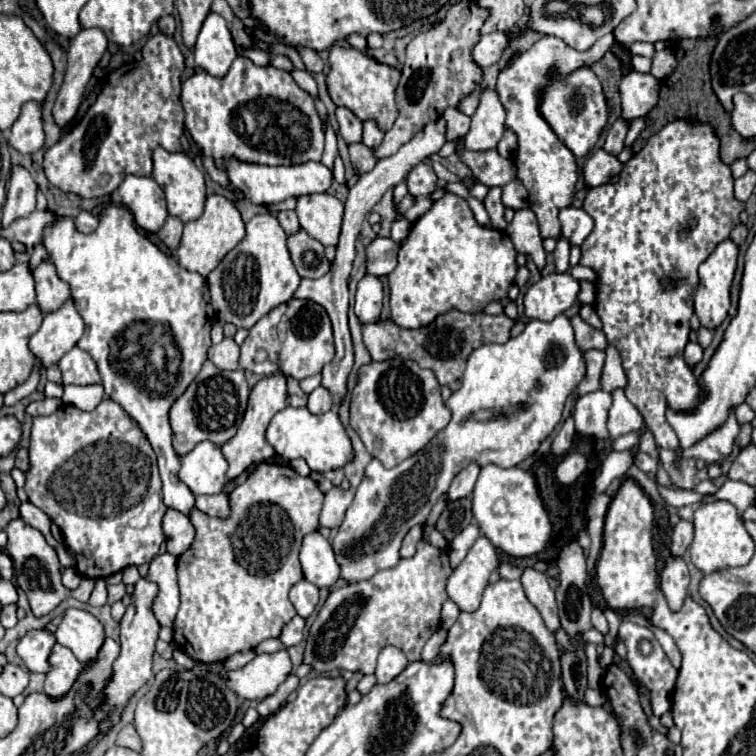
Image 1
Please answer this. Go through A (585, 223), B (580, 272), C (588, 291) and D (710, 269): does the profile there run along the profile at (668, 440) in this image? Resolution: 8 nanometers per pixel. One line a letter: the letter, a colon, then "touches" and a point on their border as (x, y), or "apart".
A: touches (591, 229)
B: touches (593, 270)
C: touches (595, 294)
D: touches (698, 272)

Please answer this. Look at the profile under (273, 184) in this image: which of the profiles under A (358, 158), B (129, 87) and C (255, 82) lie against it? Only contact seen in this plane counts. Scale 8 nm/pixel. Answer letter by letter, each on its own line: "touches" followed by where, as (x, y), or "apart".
A: apart
B: apart
C: touches (268, 164)

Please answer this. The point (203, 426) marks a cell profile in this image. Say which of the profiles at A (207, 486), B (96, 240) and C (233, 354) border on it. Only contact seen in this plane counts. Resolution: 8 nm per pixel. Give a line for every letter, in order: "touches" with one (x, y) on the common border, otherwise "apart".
A: touches (200, 442)
B: touches (171, 407)
C: touches (219, 367)

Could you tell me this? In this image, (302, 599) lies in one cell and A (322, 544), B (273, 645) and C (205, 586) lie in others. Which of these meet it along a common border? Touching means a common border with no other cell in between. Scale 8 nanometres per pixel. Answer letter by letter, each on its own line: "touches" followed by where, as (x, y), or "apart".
A: touches (313, 584)
B: apart
C: touches (289, 597)

